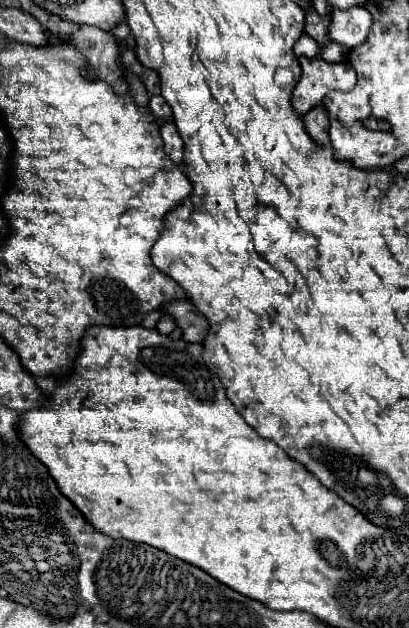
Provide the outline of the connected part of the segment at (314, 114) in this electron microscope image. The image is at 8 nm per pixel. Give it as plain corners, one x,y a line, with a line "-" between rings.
319,104
315,106
315,110
309,110
303,116
303,124
305,130
309,132
309,136
321,144
321,146
329,146
329,134
327,134
327,126
329,126
329,114
325,112
325,106

